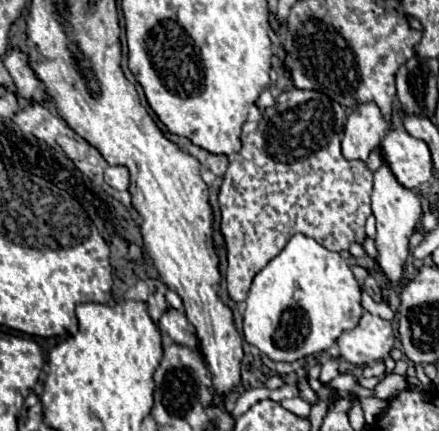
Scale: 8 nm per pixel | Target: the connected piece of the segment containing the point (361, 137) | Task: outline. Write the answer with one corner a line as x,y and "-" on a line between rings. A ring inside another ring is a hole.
359,103
345,123
345,137
341,141
343,157
349,161
365,161
381,143
387,127
389,123
375,103

